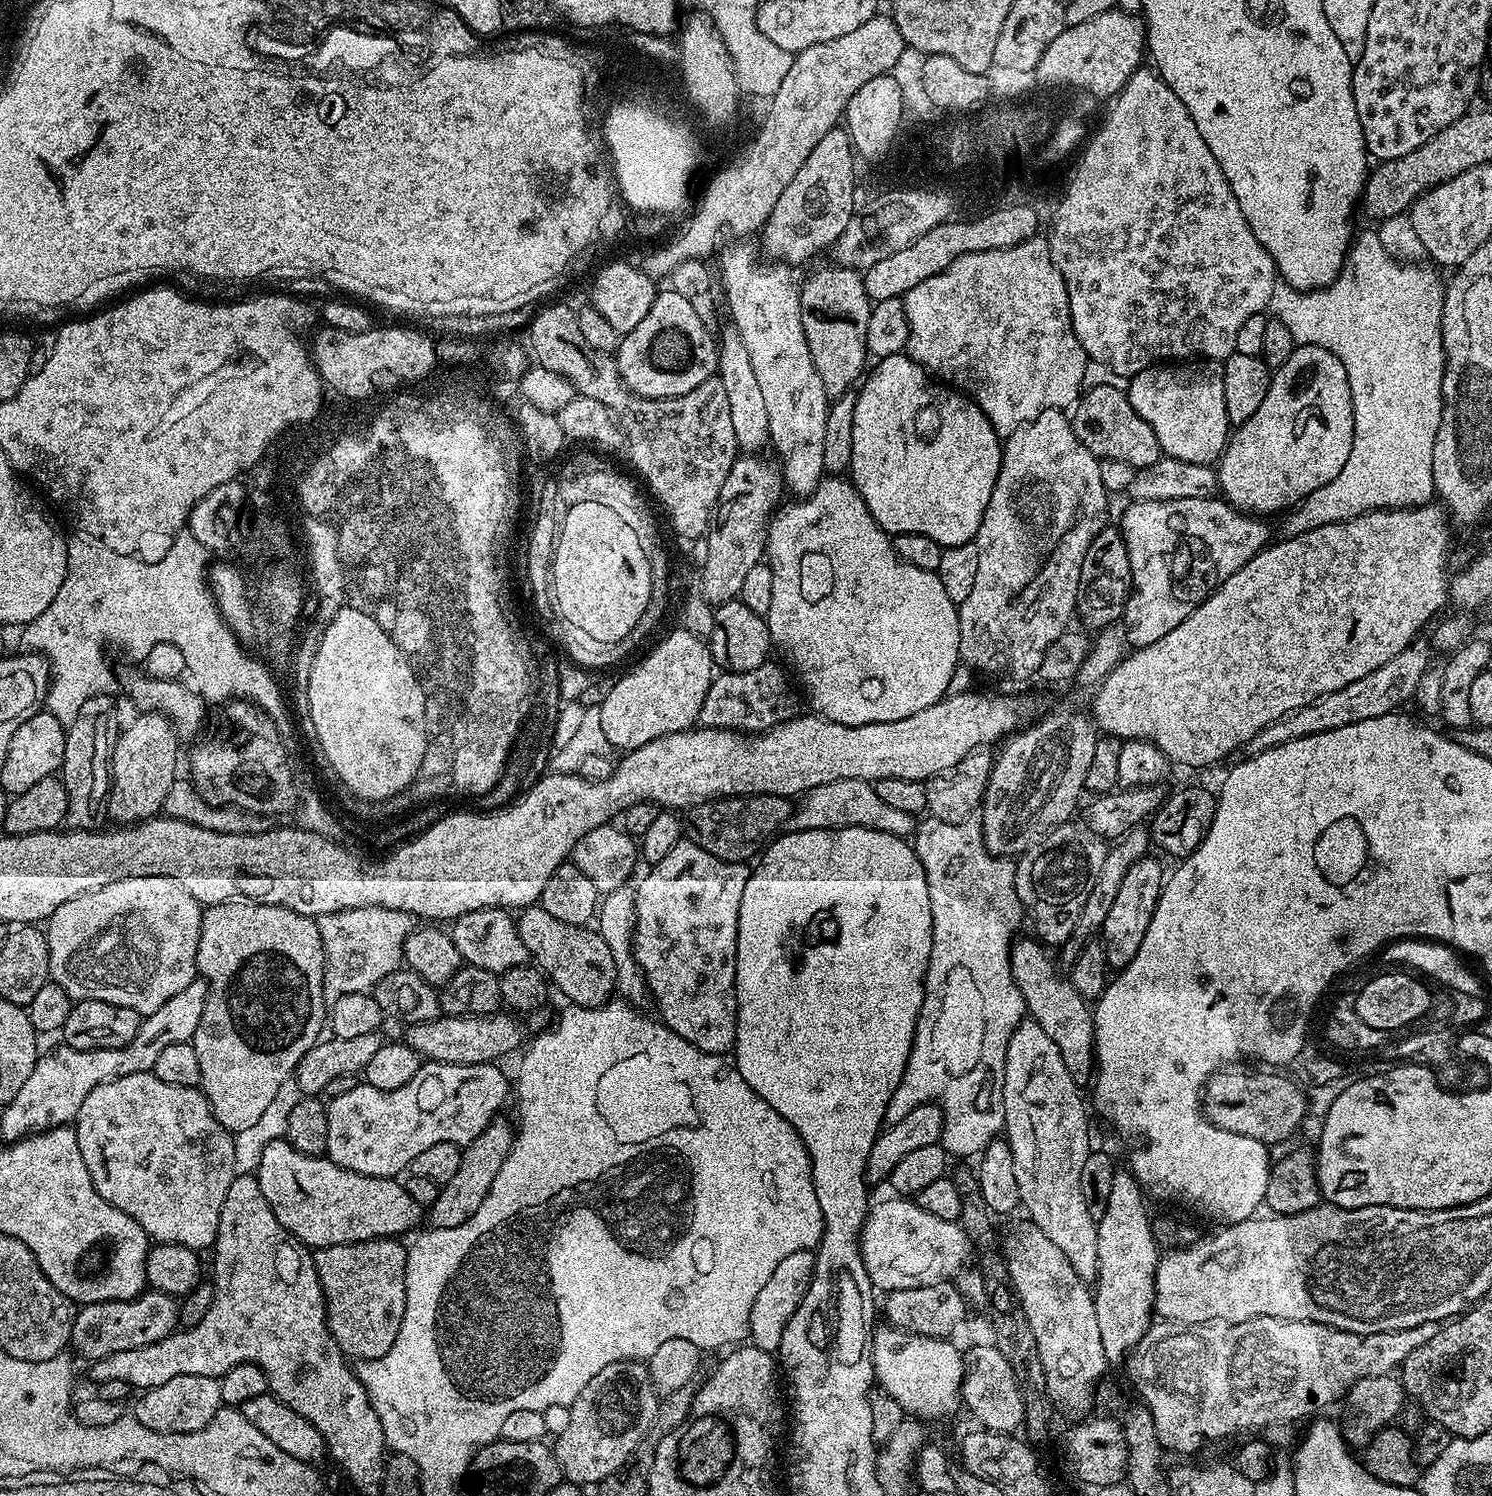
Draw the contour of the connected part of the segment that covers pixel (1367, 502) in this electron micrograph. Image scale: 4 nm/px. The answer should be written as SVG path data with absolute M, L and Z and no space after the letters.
M1379 231L1364 232L1351 241L1348 257L1344 260L1342 270L1337 274L1336 280L1330 282L1325 288L1316 288L1313 292L1303 292L1294 286L1277 282L1274 286L1274 294L1270 294L1270 302L1267 311L1271 319L1282 322L1286 330L1290 330L1290 338L1294 338L1297 346L1301 344L1313 344L1322 346L1322 350L1330 350L1342 366L1346 366L1346 378L1350 382L1350 398L1352 399L1352 409L1354 410L1354 442L1350 450L1350 458L1346 458L1346 466L1334 478L1334 482L1326 482L1314 494L1310 494L1295 510L1289 511L1283 517L1284 521L1280 524L1279 539L1293 540L1298 538L1298 534L1306 534L1310 530L1318 530L1318 526L1327 524L1337 524L1343 520L1349 520L1355 516L1361 516L1367 512L1376 512L1380 508L1417 508L1429 503L1436 496L1434 486L1434 438L1438 434L1438 426L1442 422L1442 378L1444 377L1444 339L1442 338L1442 310L1444 309L1444 290L1445 285L1440 284L1441 273L1435 267L1427 266L1423 268L1420 262L1401 262L1382 246Z

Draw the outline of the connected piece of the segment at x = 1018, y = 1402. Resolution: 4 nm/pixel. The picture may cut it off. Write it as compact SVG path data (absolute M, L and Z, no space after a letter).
M995 1343L976 1344L972 1349L964 1352L964 1381L960 1398L963 1407L968 1408L968 1412L977 1420L979 1427L986 1432L1002 1432L1012 1434L1024 1423L1024 1399L1018 1386L1018 1378L1014 1378L1014 1370L1010 1370L1010 1362L1006 1362L1006 1357L1002 1350L996 1348Z

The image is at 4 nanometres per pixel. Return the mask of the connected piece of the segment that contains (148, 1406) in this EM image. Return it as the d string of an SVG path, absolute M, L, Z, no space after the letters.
M178 1374L178 1378L170 1378L170 1382L162 1382L162 1386L141 1391L139 1396L140 1401L134 1409L136 1420L150 1430L170 1434L190 1434L194 1430L202 1430L222 1407L219 1379L202 1374Z

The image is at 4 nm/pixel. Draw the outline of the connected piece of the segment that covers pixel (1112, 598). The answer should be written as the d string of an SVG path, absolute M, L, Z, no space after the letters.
M1105 526L1090 542L1086 558L1082 558L1078 598L1075 615L1088 630L1111 628L1124 615L1128 595L1132 592L1132 575L1130 574L1130 554L1126 554L1126 542L1119 527Z

